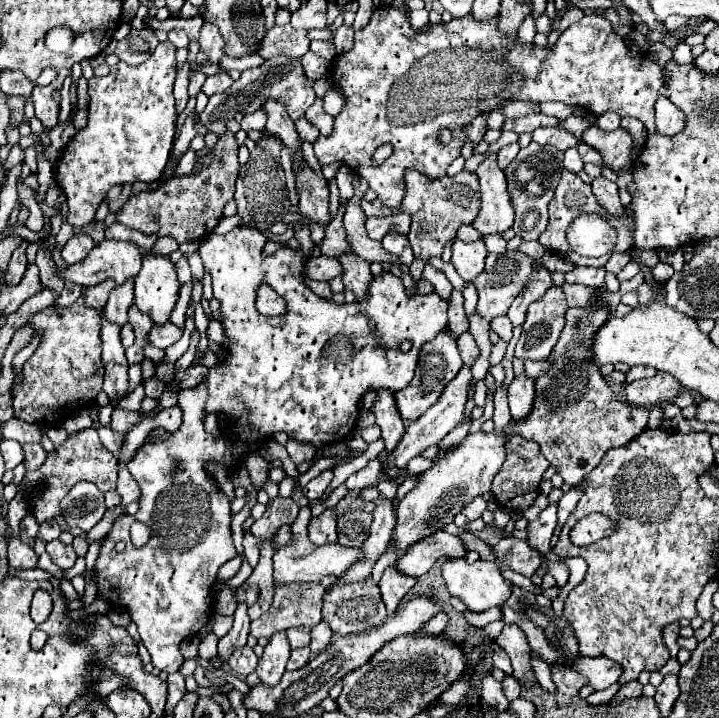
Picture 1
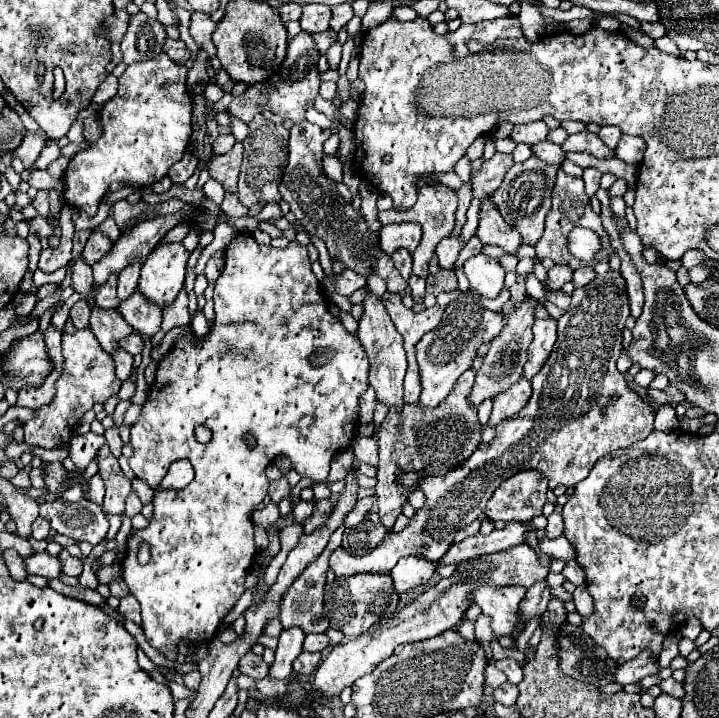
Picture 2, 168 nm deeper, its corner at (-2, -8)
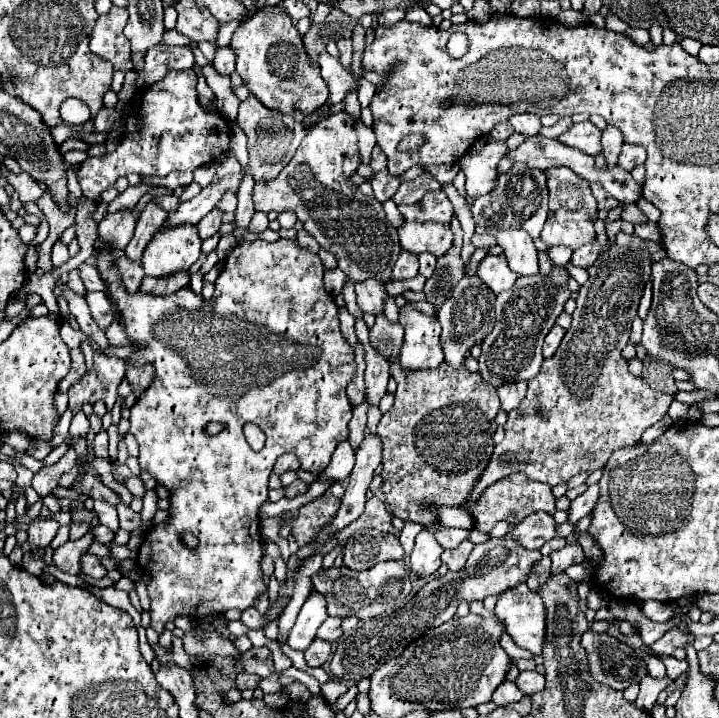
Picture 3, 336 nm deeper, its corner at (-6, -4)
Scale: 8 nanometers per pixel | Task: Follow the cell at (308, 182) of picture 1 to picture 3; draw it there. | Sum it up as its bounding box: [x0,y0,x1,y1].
[252,111,400,283]

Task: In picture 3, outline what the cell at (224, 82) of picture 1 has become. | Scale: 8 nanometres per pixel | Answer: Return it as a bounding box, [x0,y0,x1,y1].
[212,47,236,75]

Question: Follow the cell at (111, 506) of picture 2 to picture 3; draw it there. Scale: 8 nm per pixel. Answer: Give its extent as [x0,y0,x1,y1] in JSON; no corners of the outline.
[126,477,146,499]

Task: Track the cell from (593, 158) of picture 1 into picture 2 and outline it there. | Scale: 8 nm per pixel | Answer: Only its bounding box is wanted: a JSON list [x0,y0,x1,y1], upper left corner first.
[582,167,602,197]

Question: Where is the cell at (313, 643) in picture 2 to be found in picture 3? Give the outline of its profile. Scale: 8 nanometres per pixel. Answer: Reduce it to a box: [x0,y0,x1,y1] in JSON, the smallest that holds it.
[318,617,342,641]

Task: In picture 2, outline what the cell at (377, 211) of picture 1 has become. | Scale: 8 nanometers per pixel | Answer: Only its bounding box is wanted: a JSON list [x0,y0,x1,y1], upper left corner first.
[378,185,458,277]

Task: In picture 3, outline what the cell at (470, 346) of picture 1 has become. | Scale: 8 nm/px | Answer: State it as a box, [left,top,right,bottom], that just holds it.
[378,357,500,529]

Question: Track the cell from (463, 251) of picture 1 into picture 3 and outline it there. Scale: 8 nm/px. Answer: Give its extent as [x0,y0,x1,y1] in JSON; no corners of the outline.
[478,255,518,295]

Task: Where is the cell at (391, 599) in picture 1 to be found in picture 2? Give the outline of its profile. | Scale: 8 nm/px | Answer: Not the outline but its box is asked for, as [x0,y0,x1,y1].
[390,557,436,595]

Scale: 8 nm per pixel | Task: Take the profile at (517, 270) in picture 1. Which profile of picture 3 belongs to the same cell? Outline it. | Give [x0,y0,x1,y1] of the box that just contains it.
[438,276,496,369]

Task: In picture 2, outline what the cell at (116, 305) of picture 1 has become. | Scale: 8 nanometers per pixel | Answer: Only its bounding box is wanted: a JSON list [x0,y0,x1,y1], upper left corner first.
[118,265,140,301]

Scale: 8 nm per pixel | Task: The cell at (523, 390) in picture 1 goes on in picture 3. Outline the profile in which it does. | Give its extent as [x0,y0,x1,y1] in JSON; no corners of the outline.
[498,381,526,413]

